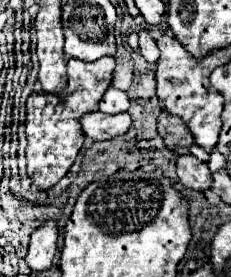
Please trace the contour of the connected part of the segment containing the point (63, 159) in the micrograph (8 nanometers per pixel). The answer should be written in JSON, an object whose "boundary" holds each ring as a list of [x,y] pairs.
{"boundary":[[[104,57],[94,63],[70,59],[68,61],[68,87],[66,87],[66,95],[62,99],[56,99],[56,95],[52,95],[52,93],[32,93],[28,97],[28,103],[26,103],[28,105],[28,111],[26,111],[26,137],[28,137],[26,159],[28,159],[28,175],[38,189],[48,191],[50,187],[54,187],[76,161],[76,155],[84,141],[80,117],[98,107],[100,97],[110,87],[114,65],[116,65],[114,57]]]}

